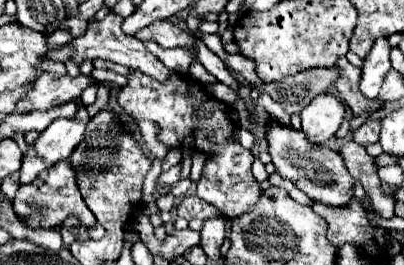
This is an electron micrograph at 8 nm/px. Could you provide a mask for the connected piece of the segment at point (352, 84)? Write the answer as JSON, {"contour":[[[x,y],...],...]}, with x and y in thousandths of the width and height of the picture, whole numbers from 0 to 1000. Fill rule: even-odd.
{"contour":[[[859,215],[834,223],[834,260],[839,260],[839,298],[829,306],[829,336],[839,343],[839,366],[869,404],[874,434],[894,434],[899,419],[928,419],[943,404],[938,374],[908,374],[889,343],[889,298],[894,298],[894,260],[869,245]]]}

